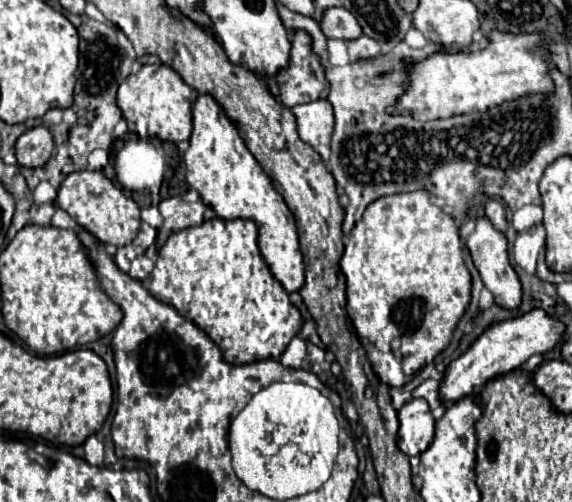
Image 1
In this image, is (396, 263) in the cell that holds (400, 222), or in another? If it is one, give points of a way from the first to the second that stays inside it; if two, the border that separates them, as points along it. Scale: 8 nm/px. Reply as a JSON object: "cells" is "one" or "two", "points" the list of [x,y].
{"cells":"one","points":[[405,242],[403,254]]}

